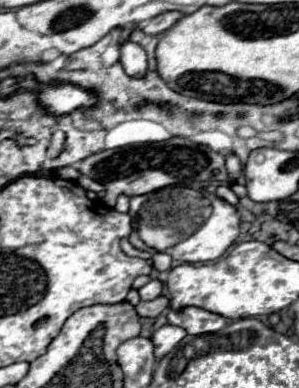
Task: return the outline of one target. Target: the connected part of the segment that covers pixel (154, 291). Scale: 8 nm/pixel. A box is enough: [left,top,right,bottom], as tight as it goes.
[139,279,163,301]

